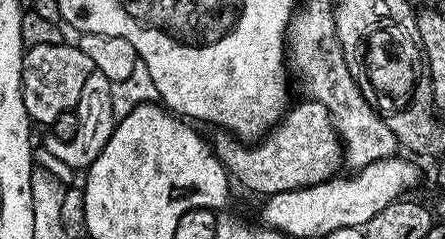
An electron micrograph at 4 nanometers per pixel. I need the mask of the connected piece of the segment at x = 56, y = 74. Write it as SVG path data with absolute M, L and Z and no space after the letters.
M75 43L62 45L33 45L24 52L21 87L28 118L36 126L54 126L62 113L72 112L81 99L85 79L92 73L89 55L85 55Z

